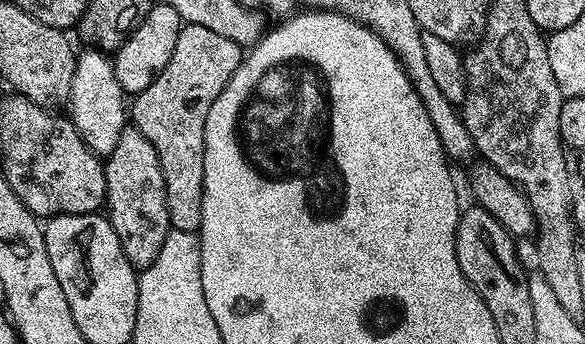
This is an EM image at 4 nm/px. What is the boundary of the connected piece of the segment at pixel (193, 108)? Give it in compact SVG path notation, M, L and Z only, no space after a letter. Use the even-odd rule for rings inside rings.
M184 23L177 34L177 46L173 46L173 58L145 86L145 90L134 93L129 104L129 120L149 142L153 142L153 150L157 150L157 158L161 162L161 170L165 174L165 190L167 191L167 209L171 219L171 227L186 232L198 233L203 221L203 175L205 174L205 118L209 114L209 106L225 90L229 78L242 62L245 52L233 38L224 38L213 30L205 30L205 26Z

